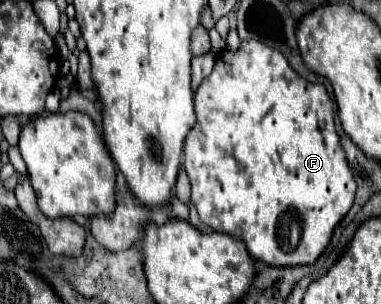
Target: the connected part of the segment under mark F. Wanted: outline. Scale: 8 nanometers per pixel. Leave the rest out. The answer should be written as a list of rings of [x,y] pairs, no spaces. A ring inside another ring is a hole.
[[[248,40],[242,42],[236,52],[222,50],[216,58],[212,74],[200,84],[200,88],[194,94],[194,108],[196,108],[196,124],[190,130],[186,144],[184,144],[184,168],[192,184],[192,202],[200,214],[200,220],[216,230],[230,234],[238,240],[242,240],[250,252],[252,258],[270,264],[270,266],[298,266],[298,264],[312,264],[318,260],[318,256],[324,252],[324,248],[330,242],[330,236],[336,228],[336,224],[344,218],[344,214],[352,208],[354,194],[356,194],[356,182],[348,168],[344,150],[340,146],[340,138],[334,128],[334,106],[332,100],[322,84],[310,84],[304,78],[300,78],[288,64],[288,60],[282,56],[282,52],[256,42]]]

